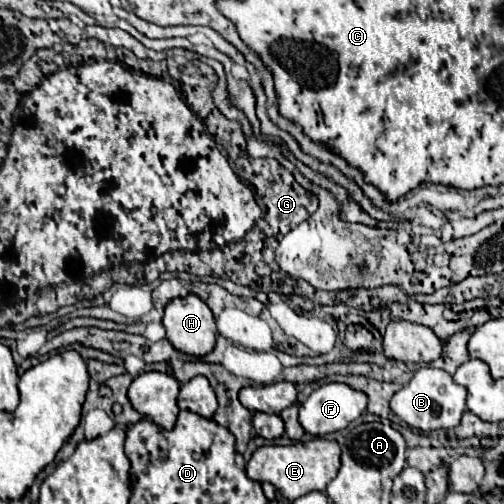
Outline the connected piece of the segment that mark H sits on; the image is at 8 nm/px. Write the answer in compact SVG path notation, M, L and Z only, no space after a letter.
M196 294L174 298L164 308L166 338L184 354L206 356L214 348L216 320L208 304Z

